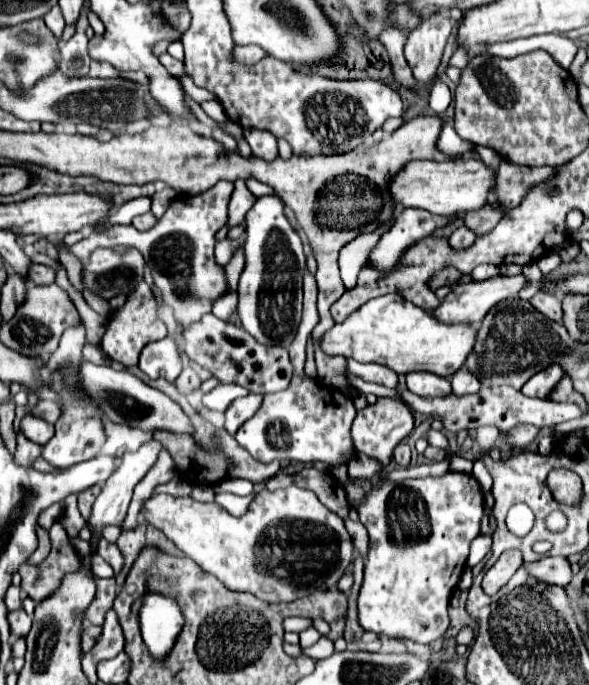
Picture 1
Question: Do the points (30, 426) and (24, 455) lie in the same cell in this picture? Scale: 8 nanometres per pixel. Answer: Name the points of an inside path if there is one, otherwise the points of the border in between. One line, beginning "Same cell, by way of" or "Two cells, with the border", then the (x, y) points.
Two cells, with the border (20, 431), (29, 440), (31, 440), (31, 442), (35, 442), (35, 444), (40, 444), (42, 447)

